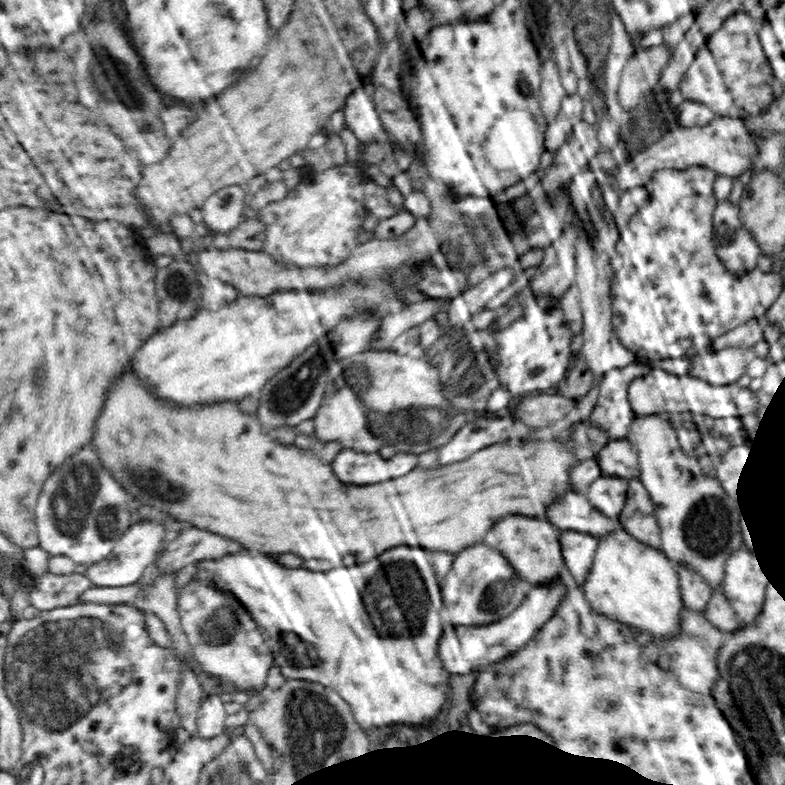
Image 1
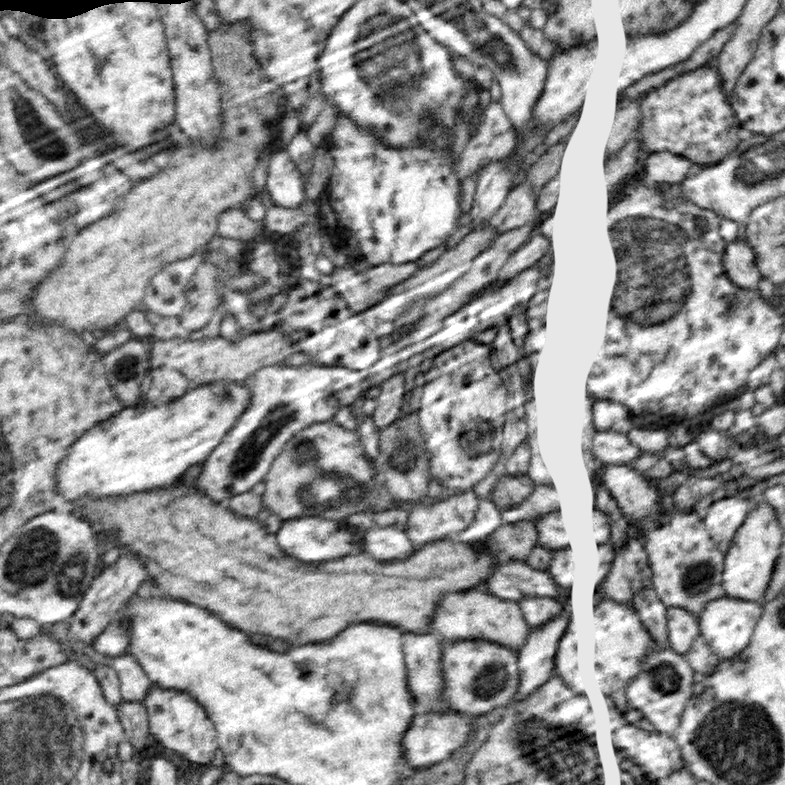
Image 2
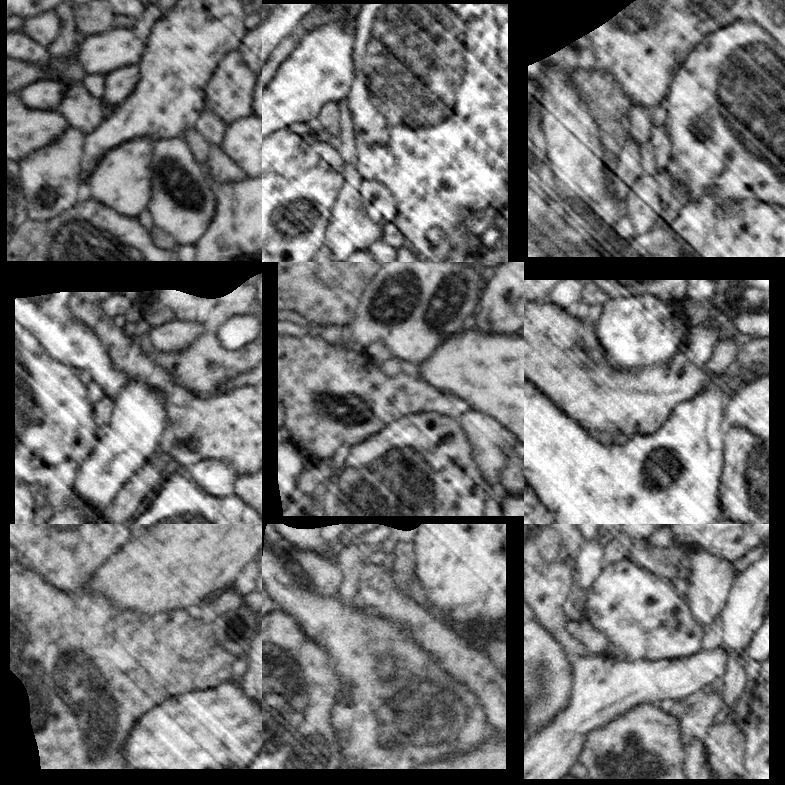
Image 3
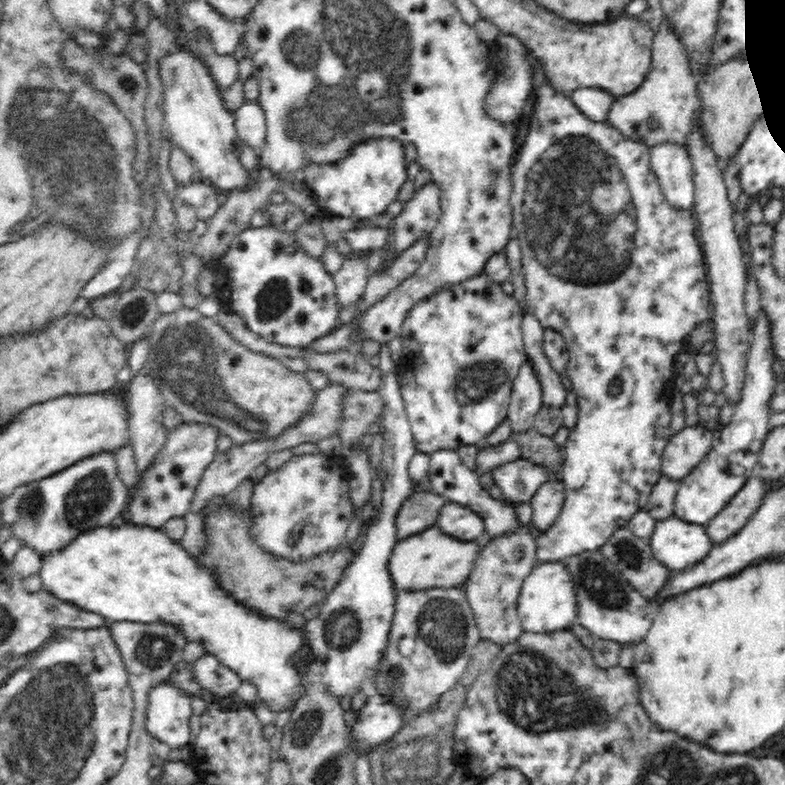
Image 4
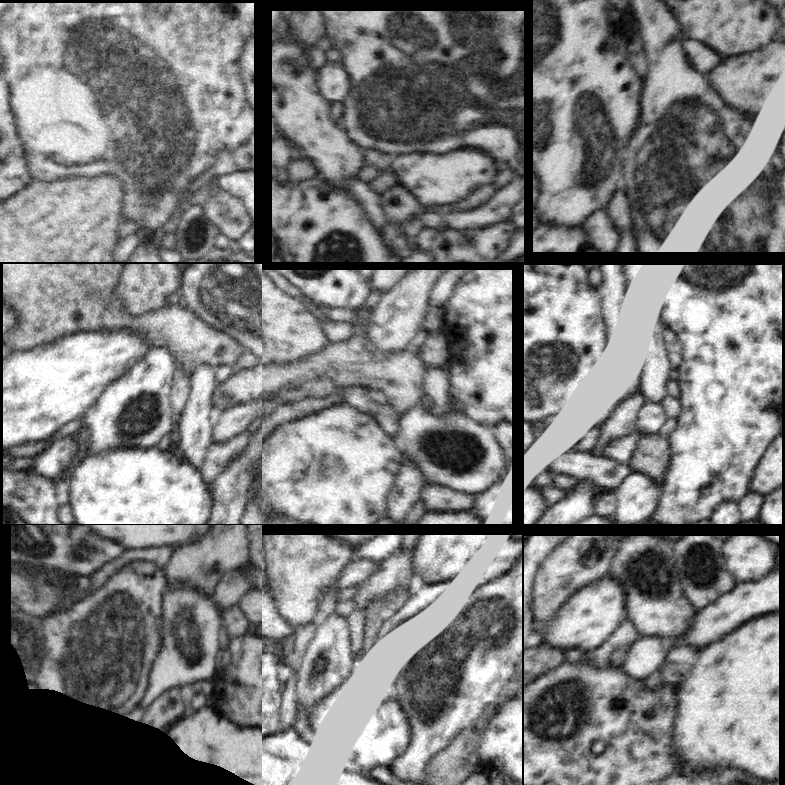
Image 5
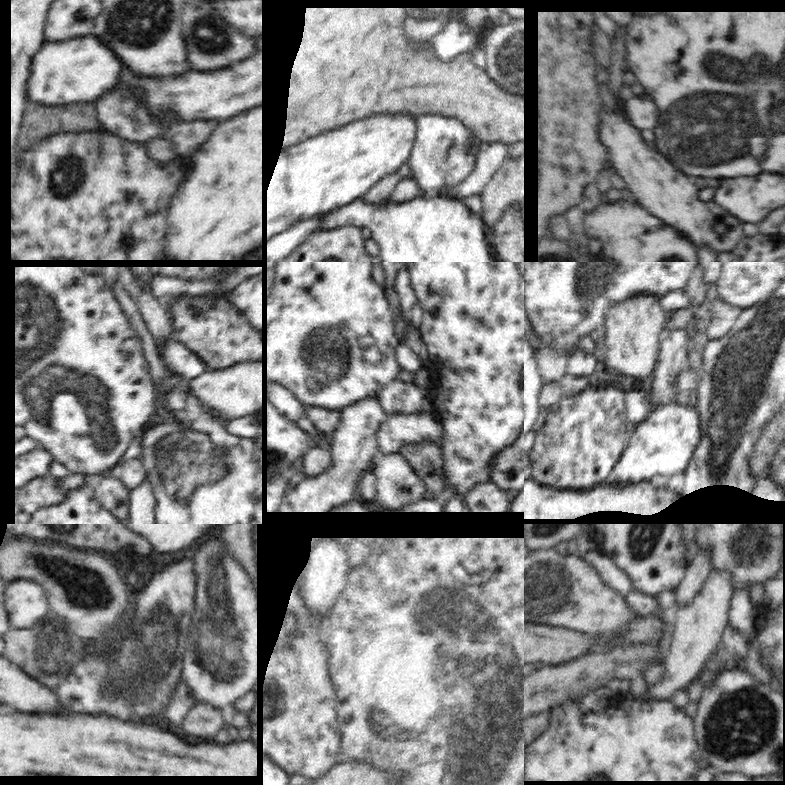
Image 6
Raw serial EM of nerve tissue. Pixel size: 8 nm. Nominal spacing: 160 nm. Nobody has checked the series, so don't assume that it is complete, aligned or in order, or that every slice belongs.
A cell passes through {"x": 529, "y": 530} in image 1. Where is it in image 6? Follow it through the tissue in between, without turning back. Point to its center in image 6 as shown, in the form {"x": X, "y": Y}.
{"x": 751, "y": 275}

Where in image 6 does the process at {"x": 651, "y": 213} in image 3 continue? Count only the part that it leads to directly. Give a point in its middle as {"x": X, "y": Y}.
{"x": 641, "y": 113}

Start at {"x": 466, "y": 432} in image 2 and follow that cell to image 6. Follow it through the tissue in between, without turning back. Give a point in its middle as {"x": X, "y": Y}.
{"x": 325, "y": 333}

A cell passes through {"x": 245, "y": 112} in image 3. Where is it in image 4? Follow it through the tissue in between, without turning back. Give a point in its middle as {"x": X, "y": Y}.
{"x": 661, "y": 505}

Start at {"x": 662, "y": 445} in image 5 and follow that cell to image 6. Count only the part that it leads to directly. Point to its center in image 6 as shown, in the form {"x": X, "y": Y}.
{"x": 428, "y": 461}

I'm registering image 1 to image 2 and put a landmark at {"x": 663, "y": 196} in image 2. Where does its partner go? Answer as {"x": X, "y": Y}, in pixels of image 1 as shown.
{"x": 680, "y": 147}

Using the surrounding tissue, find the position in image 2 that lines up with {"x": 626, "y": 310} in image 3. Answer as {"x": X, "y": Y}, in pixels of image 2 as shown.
{"x": 297, "y": 528}

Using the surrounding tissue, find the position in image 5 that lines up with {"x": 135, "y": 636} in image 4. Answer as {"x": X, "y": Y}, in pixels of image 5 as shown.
{"x": 176, "y": 564}

